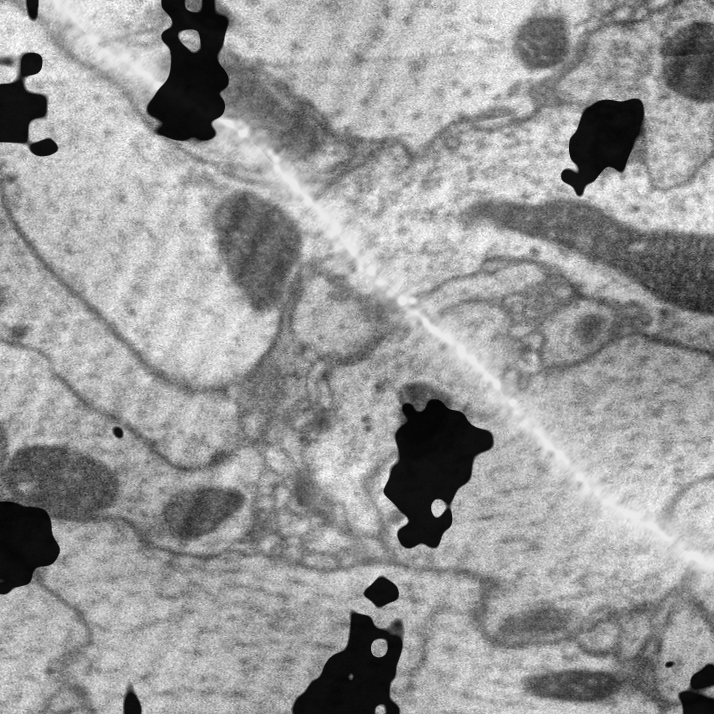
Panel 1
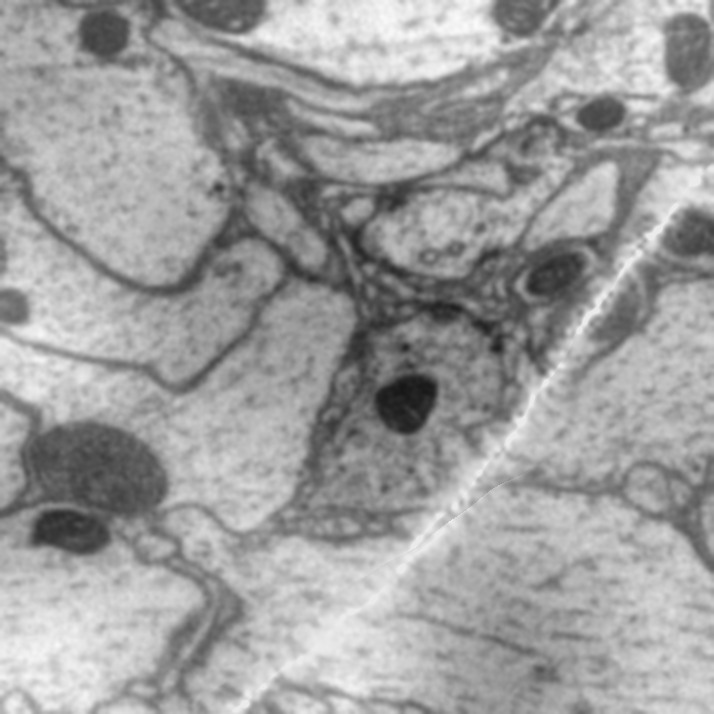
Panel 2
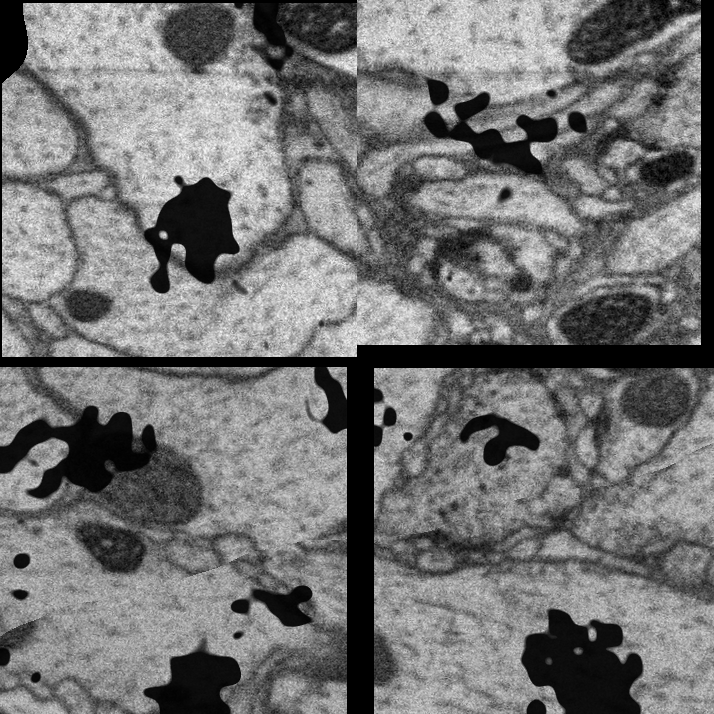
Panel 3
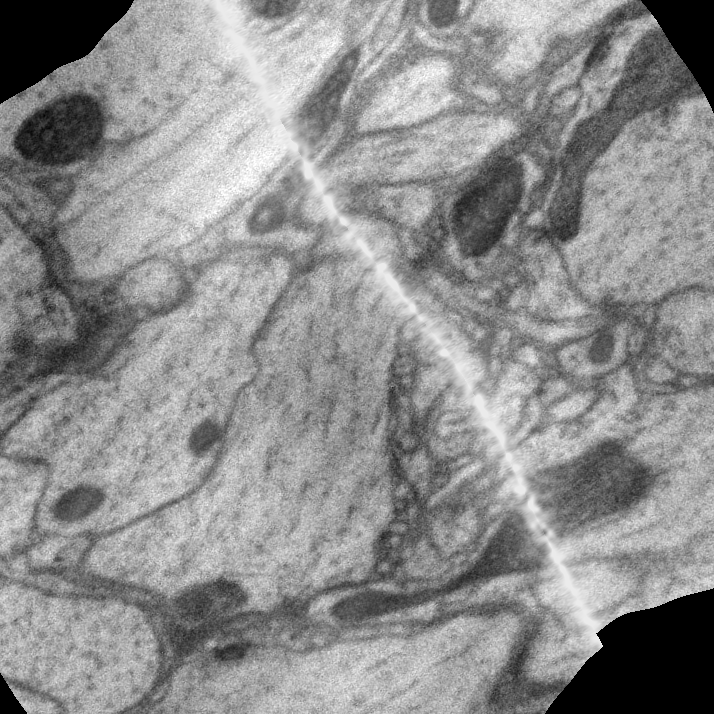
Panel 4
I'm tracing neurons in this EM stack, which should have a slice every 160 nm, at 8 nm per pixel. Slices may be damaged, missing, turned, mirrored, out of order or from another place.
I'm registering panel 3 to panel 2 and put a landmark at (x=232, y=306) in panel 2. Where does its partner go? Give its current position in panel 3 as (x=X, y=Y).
(x=290, y=330)

